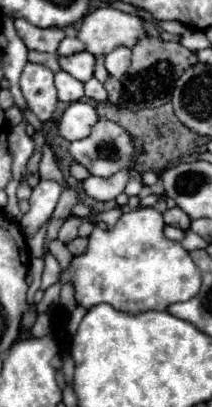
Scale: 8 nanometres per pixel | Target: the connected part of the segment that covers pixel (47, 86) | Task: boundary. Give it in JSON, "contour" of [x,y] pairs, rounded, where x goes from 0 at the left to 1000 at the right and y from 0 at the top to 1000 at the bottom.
{"contour":[[[127,155],[99,179],[99,224],[127,243],[137,268],[165,278],[184,297],[241,292],[259,263],[269,263],[269,229],[250,209],[250,179],[175,155]]]}

